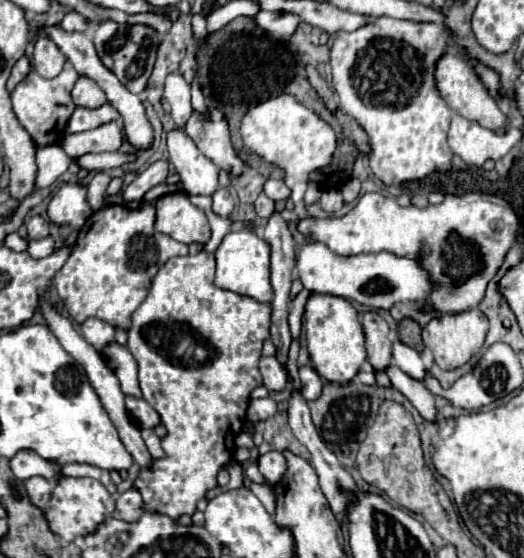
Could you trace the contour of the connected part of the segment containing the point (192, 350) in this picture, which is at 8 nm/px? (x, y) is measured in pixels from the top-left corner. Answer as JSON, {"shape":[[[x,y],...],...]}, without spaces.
{"shape":[[[199,251],[197,255],[171,257],[157,271],[145,301],[131,315],[131,327],[127,329],[127,349],[139,365],[143,399],[157,409],[169,431],[163,437],[167,457],[155,459],[151,469],[141,469],[135,487],[139,487],[149,511],[159,511],[173,519],[185,513],[193,515],[197,501],[217,485],[219,469],[233,459],[235,437],[243,431],[251,391],[261,385],[257,365],[263,341],[269,339],[271,305],[219,289],[213,279],[215,257],[211,253]]]}

